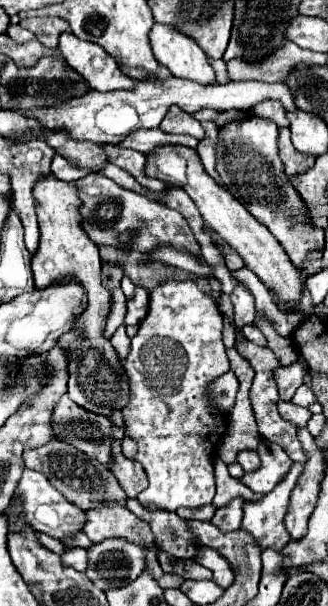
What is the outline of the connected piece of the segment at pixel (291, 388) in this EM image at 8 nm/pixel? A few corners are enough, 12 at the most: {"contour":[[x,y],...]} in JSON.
{"contour":[[277,367],[281,401],[291,397],[303,383],[303,367]]}

